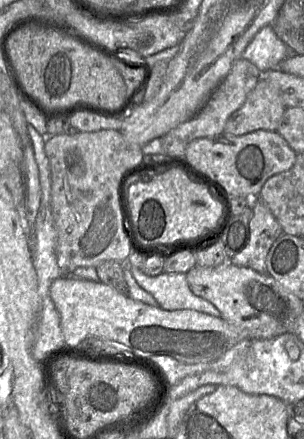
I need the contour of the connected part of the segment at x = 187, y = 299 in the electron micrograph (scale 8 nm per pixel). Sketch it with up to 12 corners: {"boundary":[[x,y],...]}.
{"boundary":[[130,265],[134,279],[167,311],[195,310],[221,316],[196,296],[186,273],[148,276]]}

